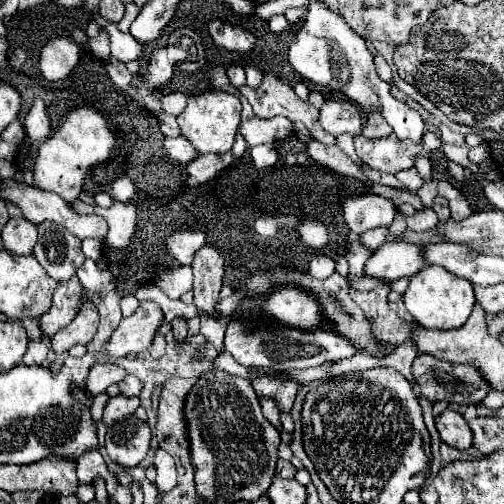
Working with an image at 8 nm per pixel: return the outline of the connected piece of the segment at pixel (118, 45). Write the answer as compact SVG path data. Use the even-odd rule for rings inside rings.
M108 22L106 26L102 26L102 30L110 36L110 52L114 58L122 62L138 60L138 56L142 54L142 44L136 42L130 32L120 32L116 22Z

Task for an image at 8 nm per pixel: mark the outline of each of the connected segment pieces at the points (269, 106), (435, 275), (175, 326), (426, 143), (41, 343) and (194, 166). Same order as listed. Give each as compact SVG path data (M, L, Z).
M264 74L264 82L260 88L240 88L242 96L250 102L252 110L260 118L272 118L272 116L286 116L292 122L304 122L312 140L334 146L336 138L332 134L326 134L322 126L318 126L318 108L314 108L308 100L300 100L290 86L286 86L282 80L278 80L272 74Z
M424 266L410 278L410 286L404 292L404 306L414 320L424 328L460 328L474 308L474 288L464 278L450 274L442 266Z
M176 318L176 320L172 322L172 332L174 332L174 340L176 340L178 344L182 344L184 338L186 338L186 332L188 332L188 324L186 324L182 318Z
M426 130L426 132L424 132L424 136L422 136L422 146L424 146L424 150L426 150L426 152L438 150L438 148L440 148L440 138L438 138L434 132Z
M30 340L28 350L22 358L24 364L42 364L48 354L48 342L46 340Z
M226 152L226 154L204 154L204 156L194 158L194 160L188 164L186 172L188 172L188 176L192 176L196 182L208 182L208 180L214 178L220 170L228 168L232 162L234 162L232 152Z

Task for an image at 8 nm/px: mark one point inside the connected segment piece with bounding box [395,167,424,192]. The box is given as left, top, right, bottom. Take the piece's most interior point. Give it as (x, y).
(409, 177)

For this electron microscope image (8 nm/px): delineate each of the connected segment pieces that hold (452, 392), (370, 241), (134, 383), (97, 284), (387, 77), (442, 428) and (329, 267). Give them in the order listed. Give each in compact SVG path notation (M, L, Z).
M420 354L416 356L414 364L412 364L412 372L416 382L420 382L422 394L430 400L450 400L456 404L480 404L486 394L490 392L490 386L486 386L482 374L478 374L478 370L474 370L474 366L462 366L462 364L450 364L450 362L442 362L430 354Z
M376 228L376 230L364 232L364 234L360 236L362 246L368 248L368 250L376 250L378 246L382 246L382 244L384 244L384 234L386 234L384 230L386 230L386 228Z
M126 376L118 386L120 386L120 392L122 392L124 396L138 396L144 384L142 384L142 380L136 378L136 376Z
M84 260L82 268L76 272L76 276L88 294L96 294L100 290L110 292L116 288L114 276L108 270L98 270L96 262L92 262L92 260Z
M375 55L374 63L376 66L376 71L378 72L380 78L382 78L385 81L391 81L392 71L390 66L386 64L385 59L381 55Z
M446 408L434 420L436 420L436 430L438 430L442 442L446 442L446 444L450 444L450 446L454 446L458 450L466 450L466 448L472 446L470 426L462 418L462 414Z
M320 254L314 258L314 266L312 266L312 276L314 278L328 278L334 272L334 260Z

